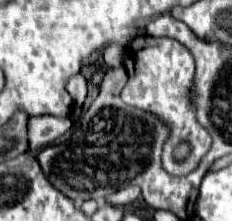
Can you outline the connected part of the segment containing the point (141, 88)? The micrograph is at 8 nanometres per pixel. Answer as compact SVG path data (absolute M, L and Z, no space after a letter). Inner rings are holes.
M141 36L127 48L125 68L129 74L129 82L121 92L121 100L133 108L153 112L153 116L157 116L169 128L169 138L163 146L163 168L173 176L191 174L191 170L199 166L201 158L211 148L209 132L197 122L197 114L193 106L193 92L195 92L193 90L193 78L195 78L193 56L189 54L189 50L185 50L185 46L181 46L181 42L173 38ZM183 140L189 142L193 148L189 158L177 164L173 160L173 148Z

